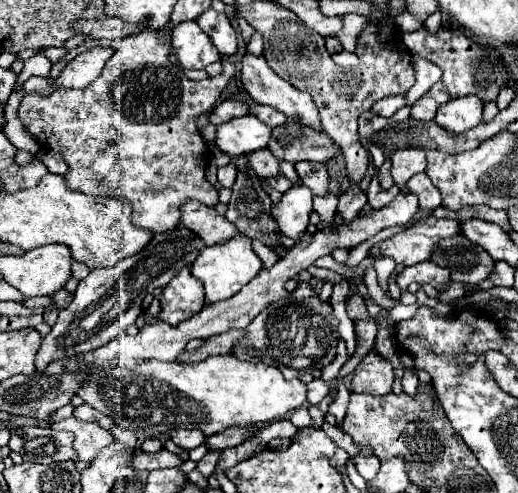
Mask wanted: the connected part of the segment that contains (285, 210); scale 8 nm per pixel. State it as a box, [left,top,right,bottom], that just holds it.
[272,186,312,240]

